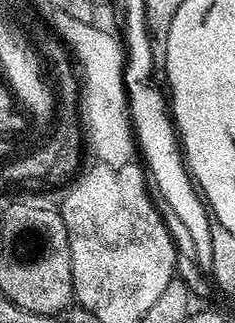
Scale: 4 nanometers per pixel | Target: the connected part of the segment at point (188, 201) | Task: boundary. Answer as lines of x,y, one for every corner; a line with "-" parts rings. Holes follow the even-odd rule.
143,78
143,82
139,82
139,98
129,103
129,114
133,119
133,129
137,135
137,146
141,154
147,157
146,169
157,184
157,188
161,188
161,196
169,200
173,212
177,212
177,217
185,223
185,229
193,239
193,248
197,252
199,266
205,272
210,272
213,268
212,233
207,230
207,218
203,218
203,210
199,210
199,202
195,202
195,194
191,194
191,186
187,186
187,178
183,178
179,158
175,158
175,142
171,142
171,130
167,130
167,122
172,115
169,110
155,110
155,106
160,106
164,101
164,92
151,90
151,78
-
139,102
147,102
147,110
143,110
143,114
139,114

